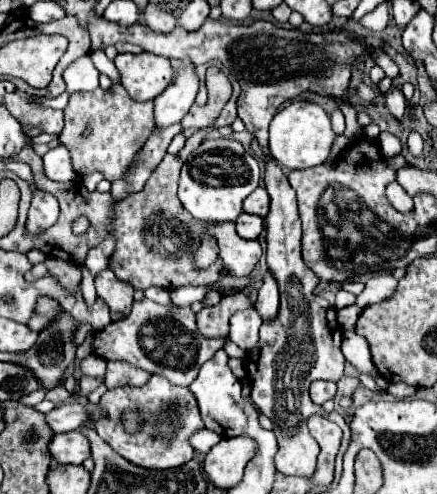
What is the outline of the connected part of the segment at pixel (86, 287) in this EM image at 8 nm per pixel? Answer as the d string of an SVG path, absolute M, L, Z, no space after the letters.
M84 265L80 266L80 270L82 273L81 291L87 305L91 307L97 297L94 285L94 277Z

